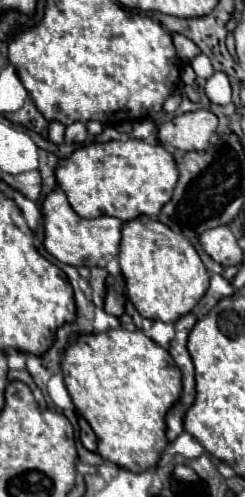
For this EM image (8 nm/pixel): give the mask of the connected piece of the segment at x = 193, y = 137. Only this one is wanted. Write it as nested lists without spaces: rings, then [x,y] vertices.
[[[195,110],[175,116],[173,120],[161,124],[159,140],[161,144],[179,148],[183,152],[203,152],[209,150],[209,140],[217,130],[217,116],[211,110]]]

